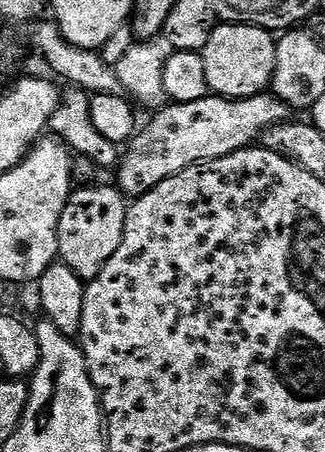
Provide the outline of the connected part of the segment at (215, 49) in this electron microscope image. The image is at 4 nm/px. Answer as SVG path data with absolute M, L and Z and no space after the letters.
M218 23L203 53L210 93L229 100L242 100L266 91L273 82L276 53L274 33L246 24Z

